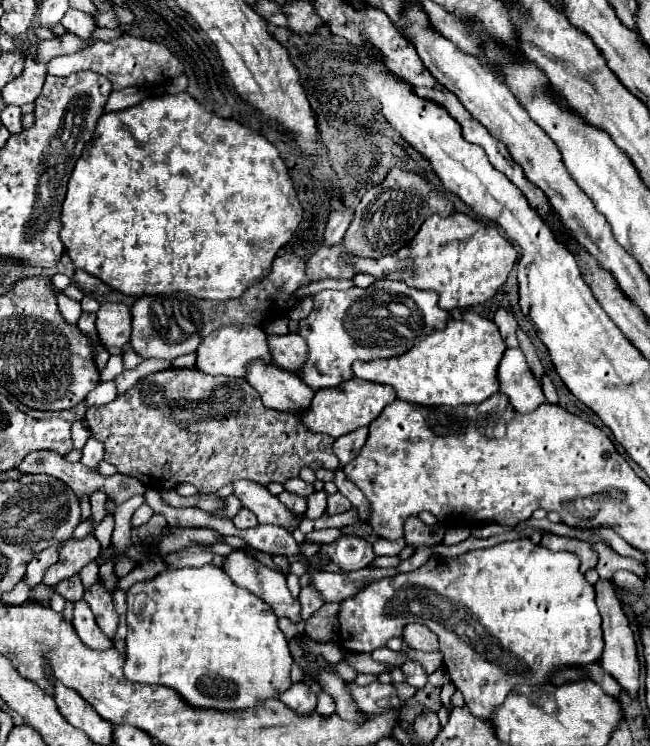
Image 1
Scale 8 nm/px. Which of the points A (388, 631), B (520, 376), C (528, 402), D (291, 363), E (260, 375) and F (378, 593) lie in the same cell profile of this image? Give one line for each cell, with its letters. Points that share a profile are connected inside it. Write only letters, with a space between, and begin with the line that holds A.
A F
B C
D
E

